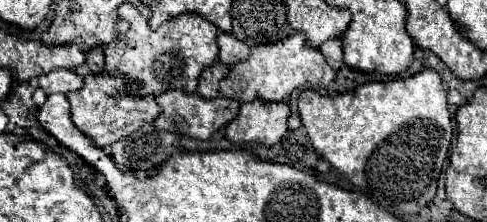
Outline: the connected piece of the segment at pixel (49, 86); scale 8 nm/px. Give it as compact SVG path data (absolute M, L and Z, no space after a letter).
M51 70L49 74L43 74L39 78L39 86L45 90L45 94L69 94L83 86L83 78L77 76L73 70Z

